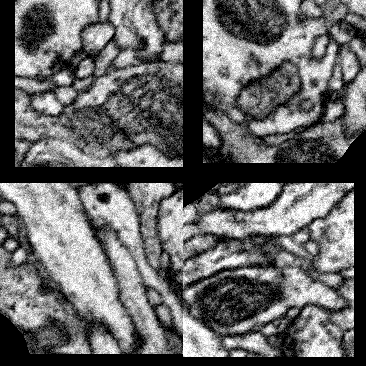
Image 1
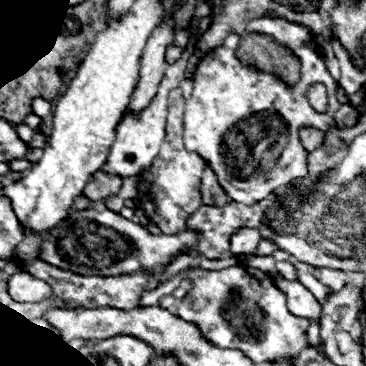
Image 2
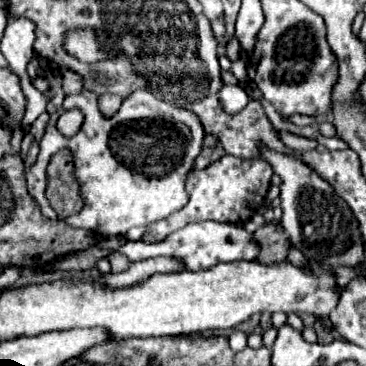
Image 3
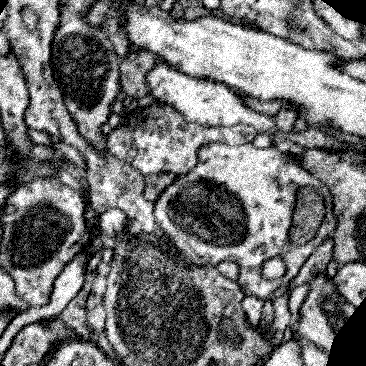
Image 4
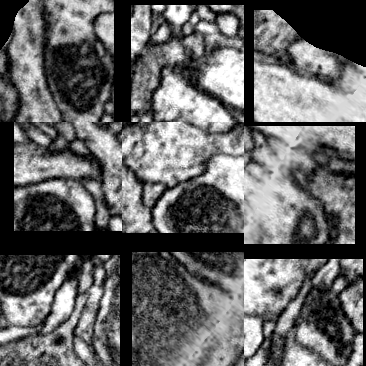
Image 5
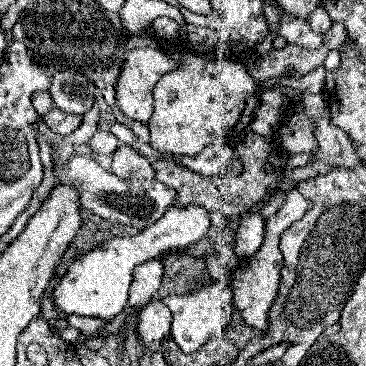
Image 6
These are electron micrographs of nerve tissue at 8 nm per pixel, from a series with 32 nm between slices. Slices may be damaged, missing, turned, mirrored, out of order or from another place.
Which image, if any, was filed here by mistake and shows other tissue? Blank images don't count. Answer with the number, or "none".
6

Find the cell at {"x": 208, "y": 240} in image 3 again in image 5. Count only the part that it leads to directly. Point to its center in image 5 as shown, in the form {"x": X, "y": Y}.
{"x": 176, "y": 98}

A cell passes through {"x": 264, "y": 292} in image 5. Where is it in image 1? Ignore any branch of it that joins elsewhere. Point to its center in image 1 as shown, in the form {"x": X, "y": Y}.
{"x": 244, "y": 25}

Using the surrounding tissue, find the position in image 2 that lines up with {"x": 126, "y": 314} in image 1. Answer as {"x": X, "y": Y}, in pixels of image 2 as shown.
{"x": 142, "y": 40}

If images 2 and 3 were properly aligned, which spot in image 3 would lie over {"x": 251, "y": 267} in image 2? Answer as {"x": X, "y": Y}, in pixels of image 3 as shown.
{"x": 249, "y": 78}

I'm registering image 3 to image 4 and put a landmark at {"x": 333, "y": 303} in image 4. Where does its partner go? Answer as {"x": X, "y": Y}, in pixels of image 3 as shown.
{"x": 0, "y": 115}

